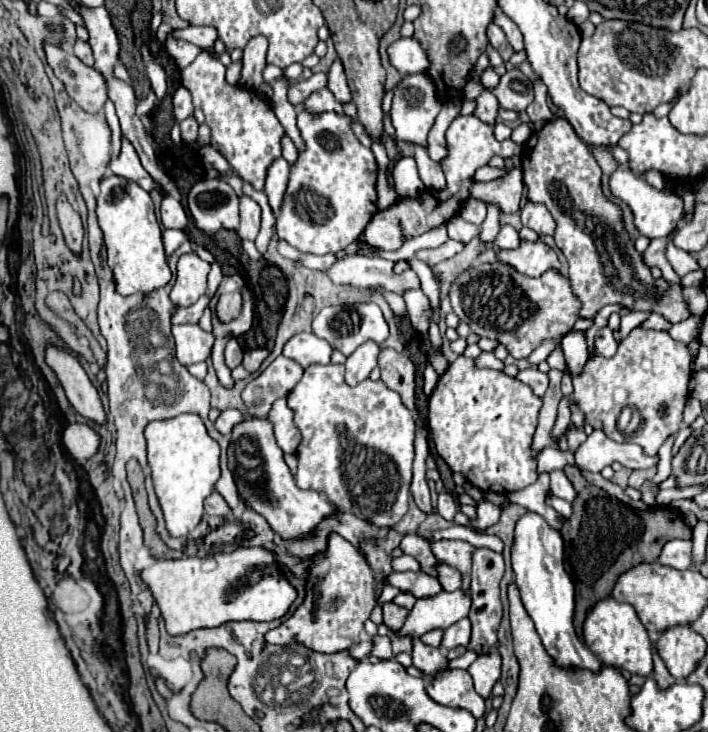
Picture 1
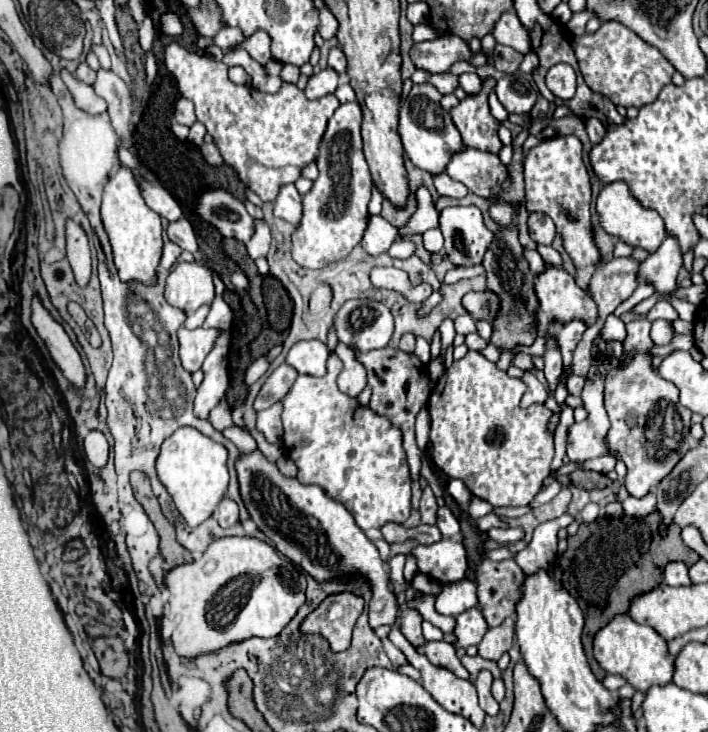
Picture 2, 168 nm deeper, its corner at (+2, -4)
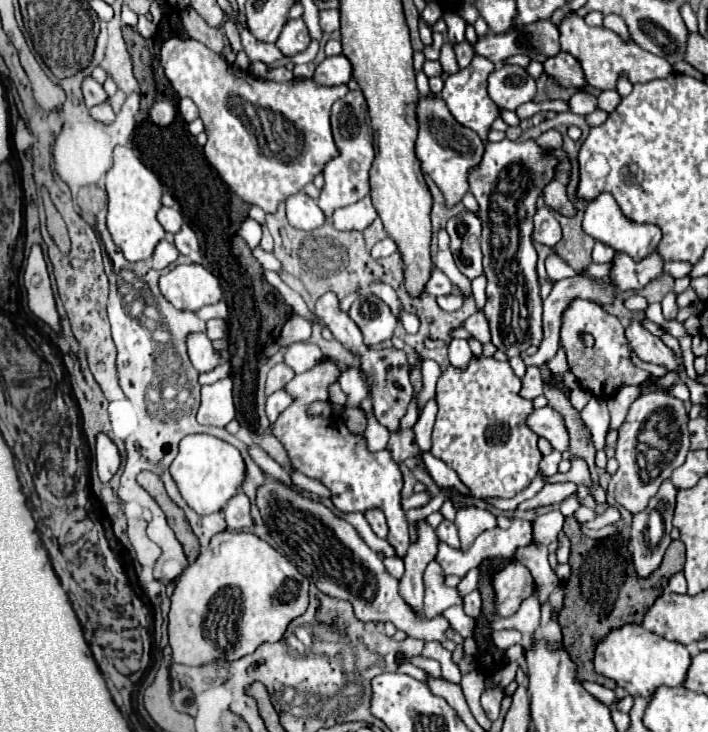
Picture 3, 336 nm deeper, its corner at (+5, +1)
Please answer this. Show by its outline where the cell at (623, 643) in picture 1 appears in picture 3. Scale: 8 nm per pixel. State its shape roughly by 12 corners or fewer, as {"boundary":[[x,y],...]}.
{"boundary":[[641,624],[597,642],[595,672],[631,696],[681,686],[691,654]]}

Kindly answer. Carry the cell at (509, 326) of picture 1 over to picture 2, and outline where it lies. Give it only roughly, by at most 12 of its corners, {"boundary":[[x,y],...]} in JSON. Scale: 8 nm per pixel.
{"boundary":[[472,291],[462,303],[474,319],[496,317],[500,299]]}

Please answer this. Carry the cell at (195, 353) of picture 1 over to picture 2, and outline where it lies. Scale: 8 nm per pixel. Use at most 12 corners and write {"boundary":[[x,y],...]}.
{"boundary":[[218,329],[178,331],[180,359],[186,371],[202,367]]}

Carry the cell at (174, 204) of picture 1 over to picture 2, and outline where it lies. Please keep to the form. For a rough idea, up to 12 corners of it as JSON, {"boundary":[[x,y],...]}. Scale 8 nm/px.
{"boundary":[[186,219],[168,225],[168,237],[184,251],[196,253],[198,243]]}

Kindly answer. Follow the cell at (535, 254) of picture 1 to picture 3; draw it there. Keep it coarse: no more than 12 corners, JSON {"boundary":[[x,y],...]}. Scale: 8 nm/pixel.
{"boundary":[[573,298],[561,318],[569,370],[597,398],[649,378],[619,318]]}

